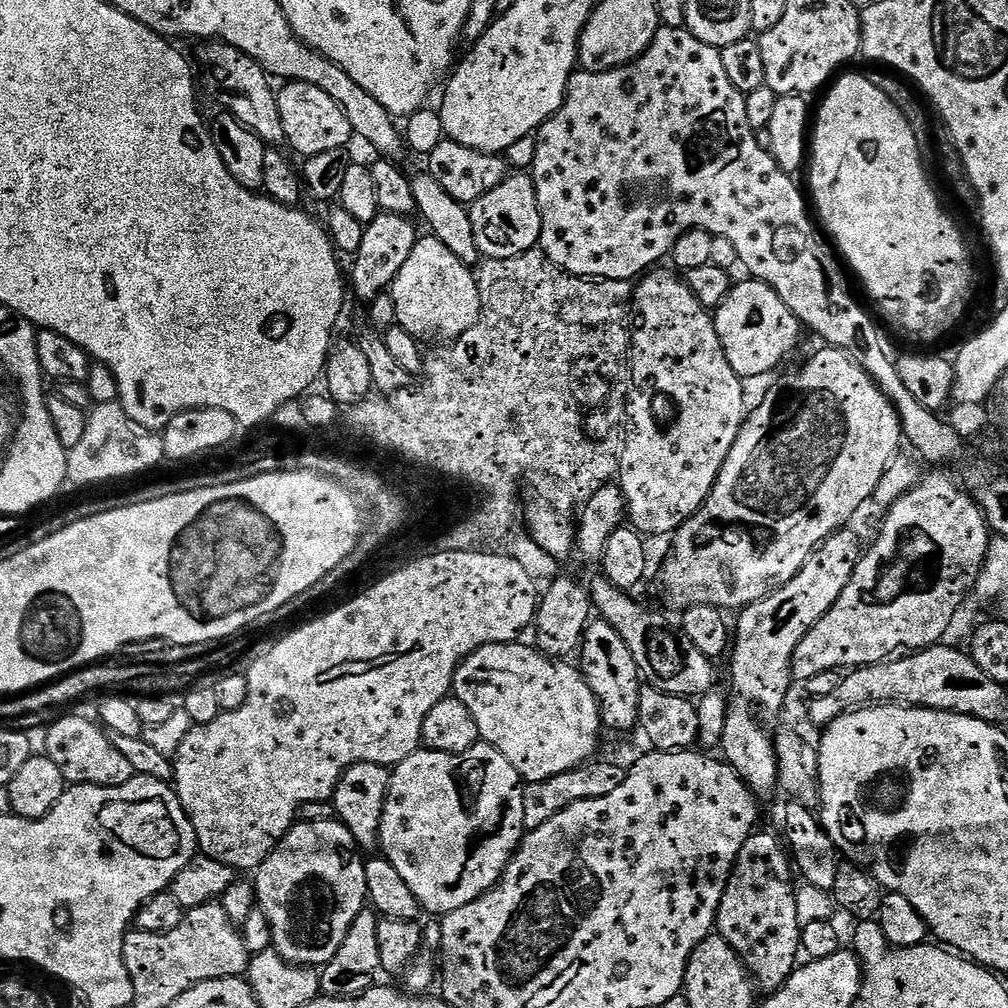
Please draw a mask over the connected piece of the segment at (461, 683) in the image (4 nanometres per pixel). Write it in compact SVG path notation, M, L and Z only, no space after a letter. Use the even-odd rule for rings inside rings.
M517 642L482 646L460 663L456 677L452 680L455 699L470 710L474 722L478 722L480 740L494 746L514 770L518 770L521 781L533 784L546 782L554 774L566 774L580 764L589 763L597 755L596 743L600 740L600 704L585 682L579 667L568 665L559 659L545 656L535 647L527 648Z

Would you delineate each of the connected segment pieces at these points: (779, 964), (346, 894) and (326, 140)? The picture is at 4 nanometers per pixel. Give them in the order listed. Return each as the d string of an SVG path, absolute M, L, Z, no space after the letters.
M753 831L752 836L746 838L746 846L742 846L738 854L736 865L732 868L732 877L728 879L728 885L722 894L722 902L718 906L715 931L735 950L741 963L748 969L755 987L761 993L771 994L777 992L798 967L798 961L802 956L800 946L802 926L798 922L796 888L791 884L794 872L790 867L789 853L779 835L771 836L768 832L760 831Z
M333 818L328 821L295 823L292 829L276 843L276 848L254 872L256 903L270 922L272 947L282 959L300 968L323 969L338 954L342 941L354 918L368 904L366 866L362 850L354 842L350 830Z
M288 82L283 85L284 89L276 92L278 102L278 114L282 114L282 130L287 147L294 151L301 152L301 157L307 158L314 154L323 154L325 150L338 150L348 148L351 140L354 140L354 133L350 126L350 118L342 114L342 106L318 90L313 84L298 84Z

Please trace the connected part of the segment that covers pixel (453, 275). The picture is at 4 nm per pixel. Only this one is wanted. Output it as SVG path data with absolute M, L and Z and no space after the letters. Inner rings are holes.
M431 234L417 239L410 258L406 258L394 278L390 295L394 298L397 325L421 342L436 340L439 336L447 342L455 342L480 321L480 291L473 269Z

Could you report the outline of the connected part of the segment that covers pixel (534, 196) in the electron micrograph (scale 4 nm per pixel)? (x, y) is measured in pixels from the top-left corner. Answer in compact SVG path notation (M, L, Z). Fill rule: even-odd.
M531 175L505 176L501 184L490 190L490 194L484 194L472 203L470 222L474 226L474 242L478 242L481 257L501 260L533 251L542 234L542 214L538 210L538 194Z

